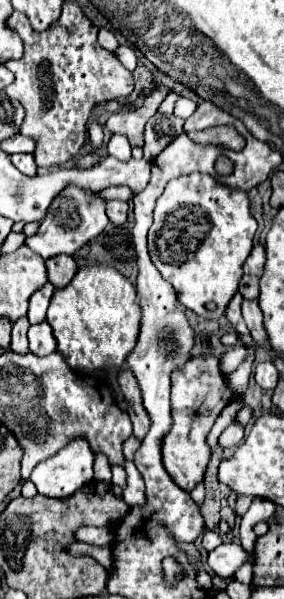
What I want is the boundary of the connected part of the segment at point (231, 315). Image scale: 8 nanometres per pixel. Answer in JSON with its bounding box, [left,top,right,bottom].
[225,293,249,335]

